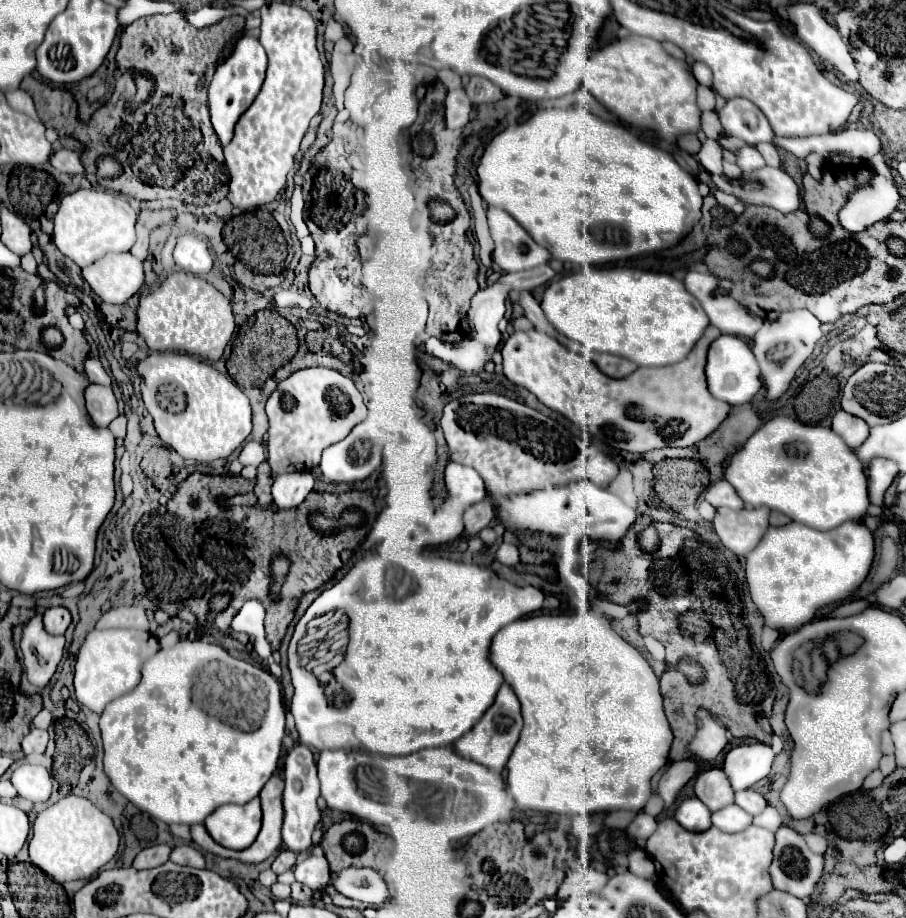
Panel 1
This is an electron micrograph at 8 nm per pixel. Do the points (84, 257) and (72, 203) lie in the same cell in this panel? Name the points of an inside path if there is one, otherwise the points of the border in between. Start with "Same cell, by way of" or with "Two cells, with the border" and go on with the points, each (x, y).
Same cell, by way of (74, 234)

